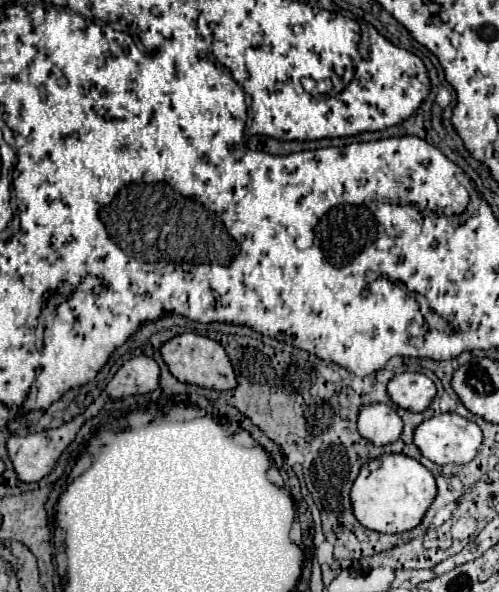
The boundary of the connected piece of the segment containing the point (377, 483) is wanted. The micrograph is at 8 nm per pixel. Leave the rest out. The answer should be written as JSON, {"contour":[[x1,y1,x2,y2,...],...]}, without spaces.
{"contour":[[384,454,364,464,350,492,356,520,362,526,382,534,404,532,418,526,424,512,432,504,434,496,436,496,436,482,430,470,424,468,418,460,408,458,404,454]]}

